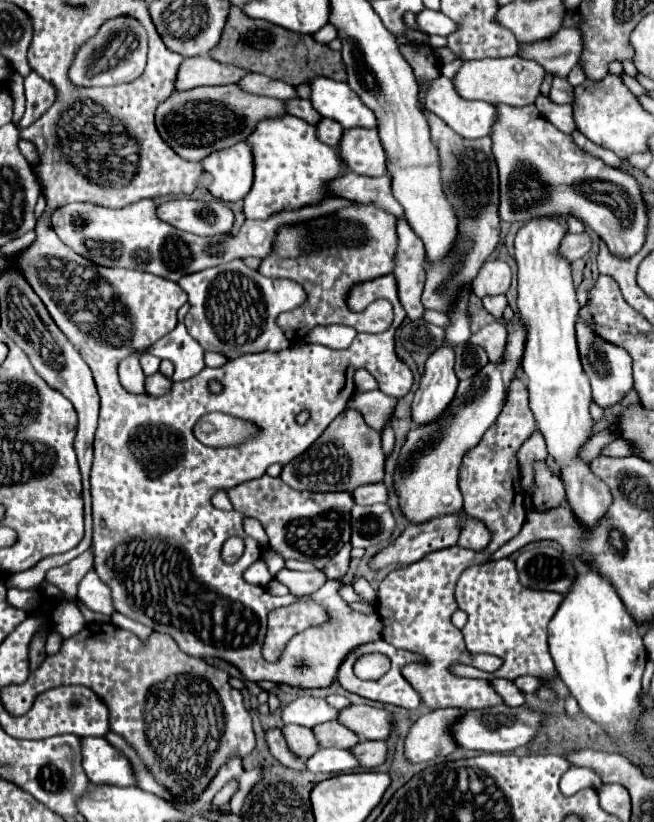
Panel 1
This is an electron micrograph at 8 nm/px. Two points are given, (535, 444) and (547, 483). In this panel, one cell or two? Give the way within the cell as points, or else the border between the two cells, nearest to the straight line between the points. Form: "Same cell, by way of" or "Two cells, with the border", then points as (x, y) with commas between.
Two cells, with the border (530, 497), (531, 489), (533, 489), (534, 487), (534, 464), (536, 464), (536, 462), (546, 462)

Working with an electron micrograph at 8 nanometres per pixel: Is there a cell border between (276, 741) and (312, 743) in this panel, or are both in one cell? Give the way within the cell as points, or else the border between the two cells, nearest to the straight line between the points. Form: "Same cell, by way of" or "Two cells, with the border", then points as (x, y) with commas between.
Two cells, with the border (282, 730), (282, 732), (284, 733), (284, 738), (287, 740), (287, 745), (292, 749), (292, 752), (295, 752), (296, 756), (305, 757), (306, 759)

